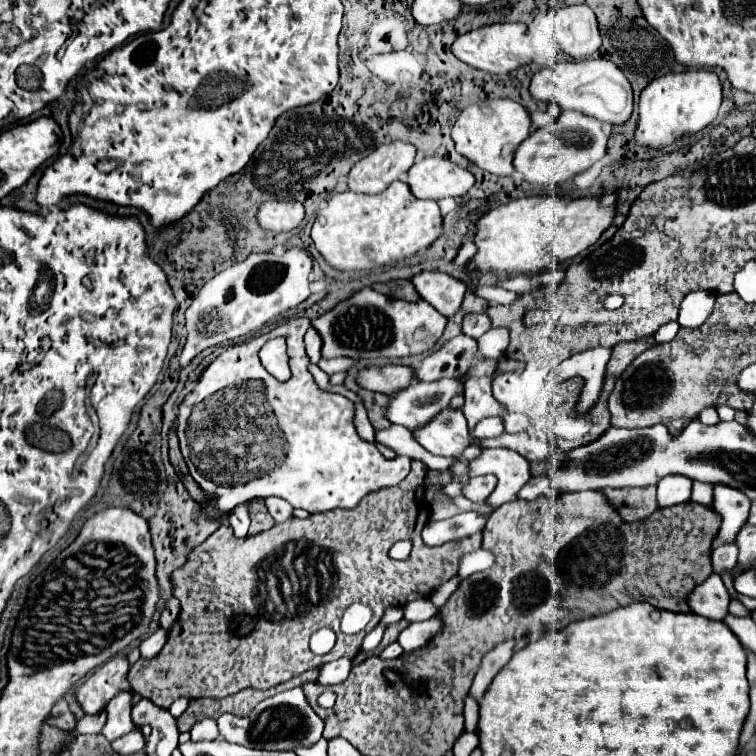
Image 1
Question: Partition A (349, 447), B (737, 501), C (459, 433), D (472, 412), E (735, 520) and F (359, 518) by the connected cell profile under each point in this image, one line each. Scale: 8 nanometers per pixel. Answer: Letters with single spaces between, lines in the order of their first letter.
A
B E
C
D
F

